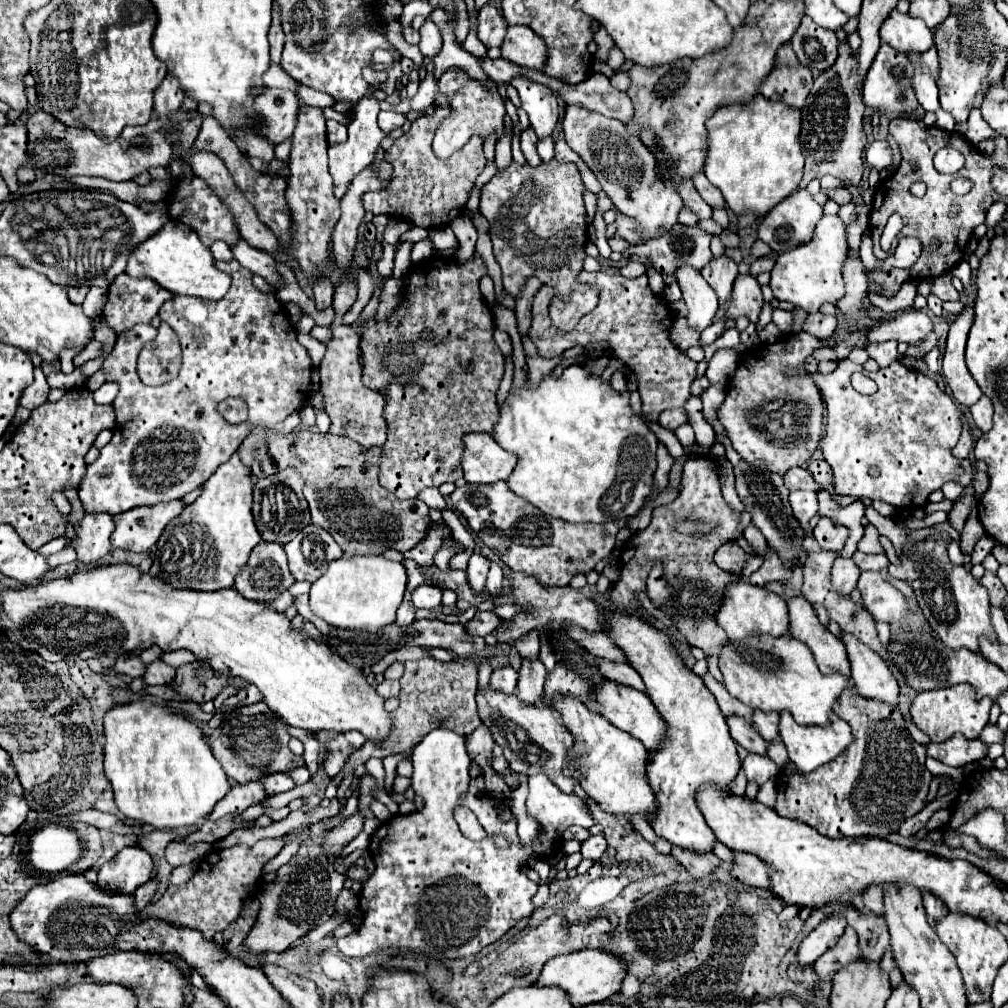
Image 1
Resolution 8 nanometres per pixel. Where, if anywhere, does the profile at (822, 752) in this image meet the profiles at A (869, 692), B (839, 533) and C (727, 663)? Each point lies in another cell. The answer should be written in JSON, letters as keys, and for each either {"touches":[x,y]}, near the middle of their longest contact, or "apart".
{"A":"apart","B":"apart","C":{"touches":[808,725]}}

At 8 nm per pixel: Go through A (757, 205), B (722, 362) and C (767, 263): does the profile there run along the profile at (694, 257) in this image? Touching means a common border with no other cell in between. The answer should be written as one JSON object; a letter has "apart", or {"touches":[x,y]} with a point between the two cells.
{"A":"apart","B":"apart","C":"apart"}

